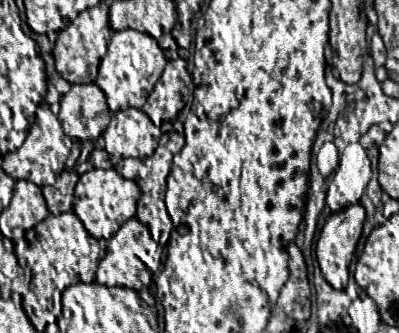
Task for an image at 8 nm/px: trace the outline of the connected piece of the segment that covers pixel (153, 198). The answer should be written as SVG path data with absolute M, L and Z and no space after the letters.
M175 131L163 133L158 147L151 157L145 159L127 158L123 159L120 163L120 174L124 178L134 180L142 191L141 197L137 203L136 217L141 223L148 227L153 240L159 239L159 244L162 247L165 247L168 243L173 229L173 223L167 212L164 201L166 179L172 168L173 157L180 152L184 145L185 138L183 134L179 134Z

